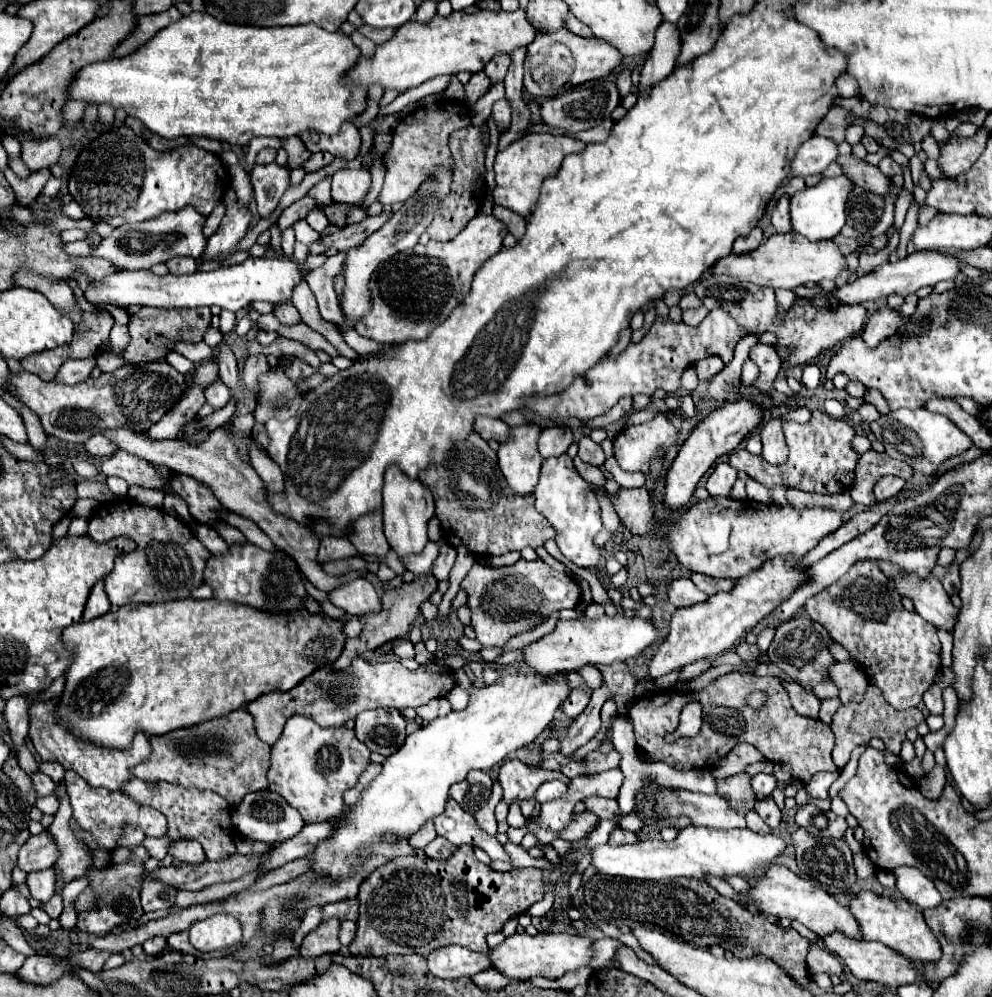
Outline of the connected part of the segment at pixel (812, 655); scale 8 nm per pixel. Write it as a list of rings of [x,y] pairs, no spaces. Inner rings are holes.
[[[795,617],[791,623],[783,623],[783,627],[775,629],[775,637],[767,649],[767,657],[773,665],[777,665],[781,671],[791,675],[799,685],[805,689],[813,689],[827,677],[827,665],[835,663],[831,657],[827,645],[831,643],[831,635],[827,629],[823,629],[819,623],[811,621],[809,617]]]

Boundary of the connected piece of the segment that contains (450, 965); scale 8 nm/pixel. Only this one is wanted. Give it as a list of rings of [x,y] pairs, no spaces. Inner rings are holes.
[[[449,945],[431,951],[431,955],[427,955],[427,967],[439,979],[459,979],[489,969],[491,961],[487,953],[475,953],[459,945]]]

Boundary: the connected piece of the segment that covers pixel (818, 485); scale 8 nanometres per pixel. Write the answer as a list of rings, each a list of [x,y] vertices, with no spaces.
[[[813,411],[813,417],[805,423],[783,423],[785,439],[789,445],[789,459],[783,465],[771,465],[761,455],[751,455],[747,449],[739,447],[731,453],[729,465],[737,471],[747,473],[751,479],[759,481],[765,487],[785,485],[801,491],[811,493],[823,493],[823,495],[835,495],[843,493],[851,487],[855,479],[855,465],[859,461],[859,453],[851,447],[851,441],[855,437],[855,429],[845,423],[843,419],[833,419],[823,411]]]

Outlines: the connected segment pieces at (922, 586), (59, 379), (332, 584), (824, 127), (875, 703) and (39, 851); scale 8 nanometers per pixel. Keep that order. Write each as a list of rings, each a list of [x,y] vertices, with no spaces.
[[[881,561],[881,569],[887,577],[893,579],[895,589],[903,595],[903,597],[911,597],[915,603],[915,611],[931,625],[941,627],[945,631],[953,631],[955,621],[957,621],[957,609],[953,607],[949,595],[943,591],[943,585],[933,579],[927,577],[925,581],[919,579],[917,575],[909,575],[907,577],[899,577],[901,573],[891,567],[889,563]]]
[[[95,357],[87,359],[69,359],[61,365],[59,373],[55,375],[55,383],[65,383],[65,385],[75,385],[79,381],[85,381],[95,367]]]
[[[115,427],[111,431],[103,431],[103,435],[107,435],[121,451],[127,451],[131,455],[137,455],[153,465],[165,465],[175,473],[185,473],[191,475],[199,481],[203,481],[205,485],[209,485],[215,493],[215,497],[221,501],[223,507],[227,507],[229,511],[253,519],[261,531],[275,543],[277,549],[285,551],[287,555],[293,555],[295,563],[299,563],[299,569],[305,573],[305,577],[321,591],[331,591],[335,589],[339,583],[343,581],[351,581],[357,577],[357,573],[349,573],[349,575],[341,575],[341,577],[331,577],[327,575],[321,565],[315,559],[315,553],[319,549],[319,537],[309,529],[303,527],[299,523],[295,523],[293,519],[287,519],[285,515],[279,515],[269,503],[267,503],[267,493],[263,487],[263,481],[259,479],[259,475],[255,473],[255,469],[249,463],[243,463],[237,455],[237,447],[233,441],[233,435],[227,433],[225,429],[215,429],[209,433],[209,437],[205,441],[199,443],[189,443],[185,439],[173,439],[173,441],[155,441],[151,439],[147,433],[135,433],[131,429],[125,427]]]
[[[841,105],[831,107],[831,111],[823,117],[823,121],[817,125],[817,135],[829,137],[835,143],[843,143],[845,141],[845,129],[851,125],[851,117],[853,113]]]
[[[867,687],[863,699],[859,703],[849,703],[849,705],[843,705],[835,715],[833,715],[833,721],[831,721],[831,731],[835,735],[835,749],[833,749],[833,761],[837,765],[837,769],[843,769],[851,757],[851,751],[859,745],[869,745],[869,741],[873,737],[879,737],[885,747],[899,755],[901,751],[901,743],[905,739],[905,733],[907,729],[911,727],[917,727],[919,723],[923,721],[923,713],[917,709],[917,707],[911,707],[911,709],[905,709],[905,711],[895,711],[881,695],[881,691],[877,687]]]
[[[43,829],[39,835],[31,835],[27,843],[19,851],[19,861],[17,865],[29,873],[29,871],[39,871],[39,869],[49,869],[55,865],[59,859],[59,849],[49,833],[49,829]]]

